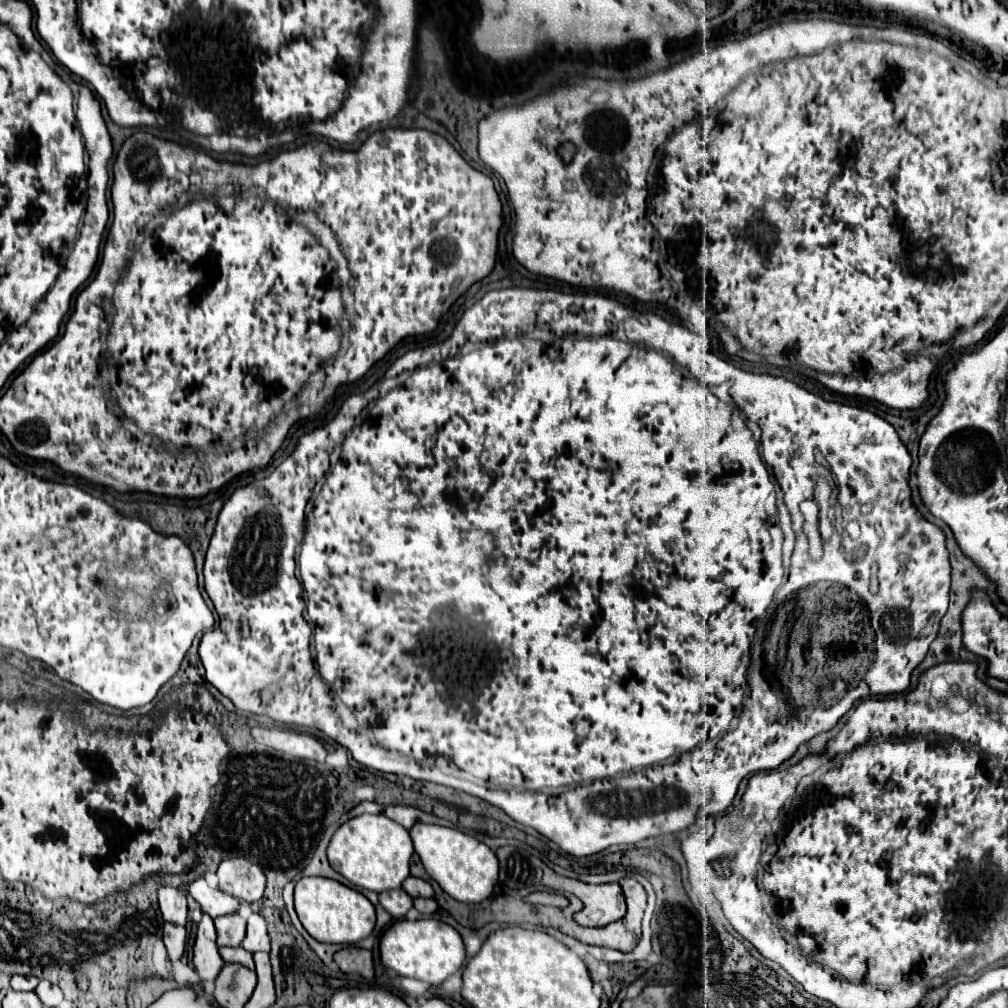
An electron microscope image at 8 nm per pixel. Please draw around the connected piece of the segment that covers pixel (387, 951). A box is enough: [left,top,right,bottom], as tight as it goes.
[379,920,465,986]

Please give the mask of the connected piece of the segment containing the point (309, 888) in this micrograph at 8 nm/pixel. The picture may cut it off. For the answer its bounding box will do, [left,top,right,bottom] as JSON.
[295,878,375,944]

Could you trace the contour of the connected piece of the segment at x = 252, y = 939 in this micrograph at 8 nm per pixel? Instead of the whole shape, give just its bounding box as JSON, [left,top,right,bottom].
[241,914,271,952]

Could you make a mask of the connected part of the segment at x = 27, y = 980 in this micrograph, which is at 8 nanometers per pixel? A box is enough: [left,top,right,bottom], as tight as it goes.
[11,976,39,990]

